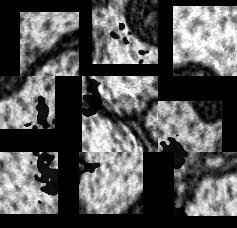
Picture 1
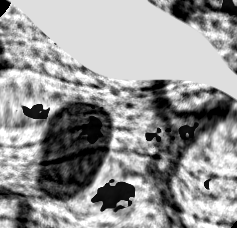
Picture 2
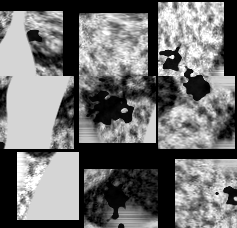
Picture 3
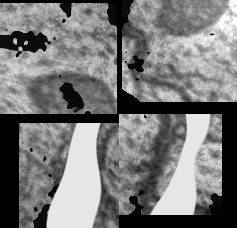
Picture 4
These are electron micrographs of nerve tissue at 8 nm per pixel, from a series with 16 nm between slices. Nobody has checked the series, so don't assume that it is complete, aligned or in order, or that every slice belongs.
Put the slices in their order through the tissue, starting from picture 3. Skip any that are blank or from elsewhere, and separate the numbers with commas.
3, 4, 2, 1

